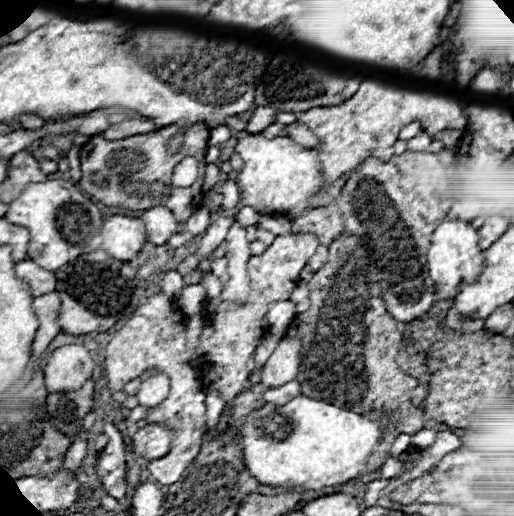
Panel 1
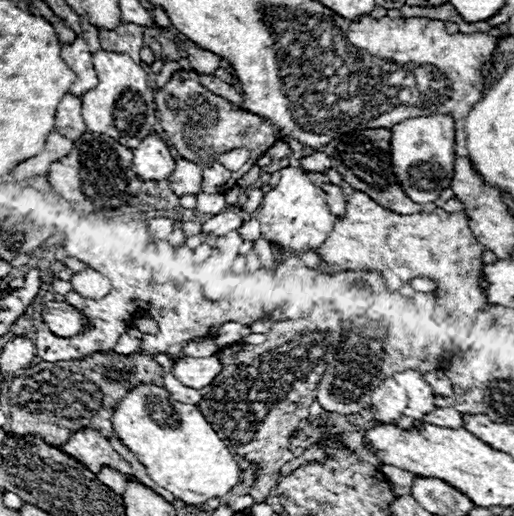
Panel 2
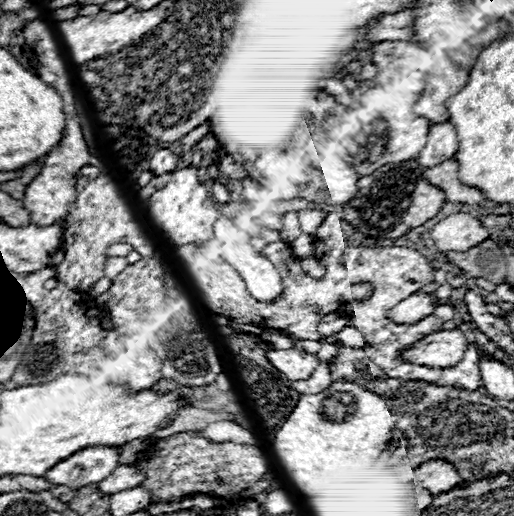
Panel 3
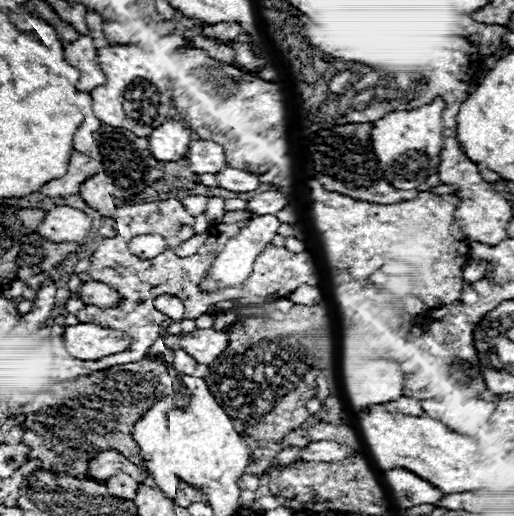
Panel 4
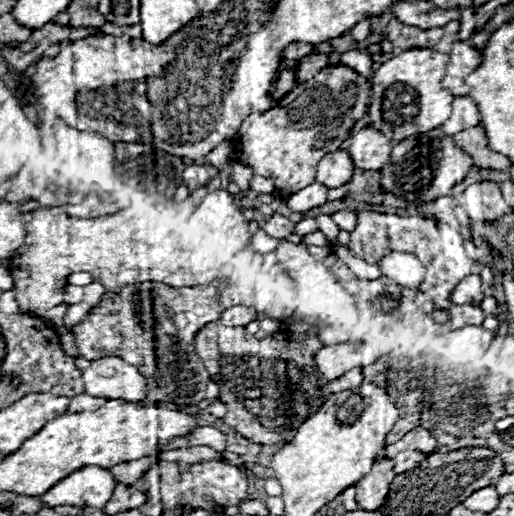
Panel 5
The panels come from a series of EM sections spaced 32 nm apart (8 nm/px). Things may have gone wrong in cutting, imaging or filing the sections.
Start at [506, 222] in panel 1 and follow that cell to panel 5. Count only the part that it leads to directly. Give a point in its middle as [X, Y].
[84, 404]

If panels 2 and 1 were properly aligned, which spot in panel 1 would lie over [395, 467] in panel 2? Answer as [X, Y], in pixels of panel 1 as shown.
[492, 315]

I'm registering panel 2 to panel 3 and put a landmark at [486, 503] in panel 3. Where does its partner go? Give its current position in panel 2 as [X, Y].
[44, 471]

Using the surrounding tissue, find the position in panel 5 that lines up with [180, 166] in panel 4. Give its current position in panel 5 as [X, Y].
[356, 178]

